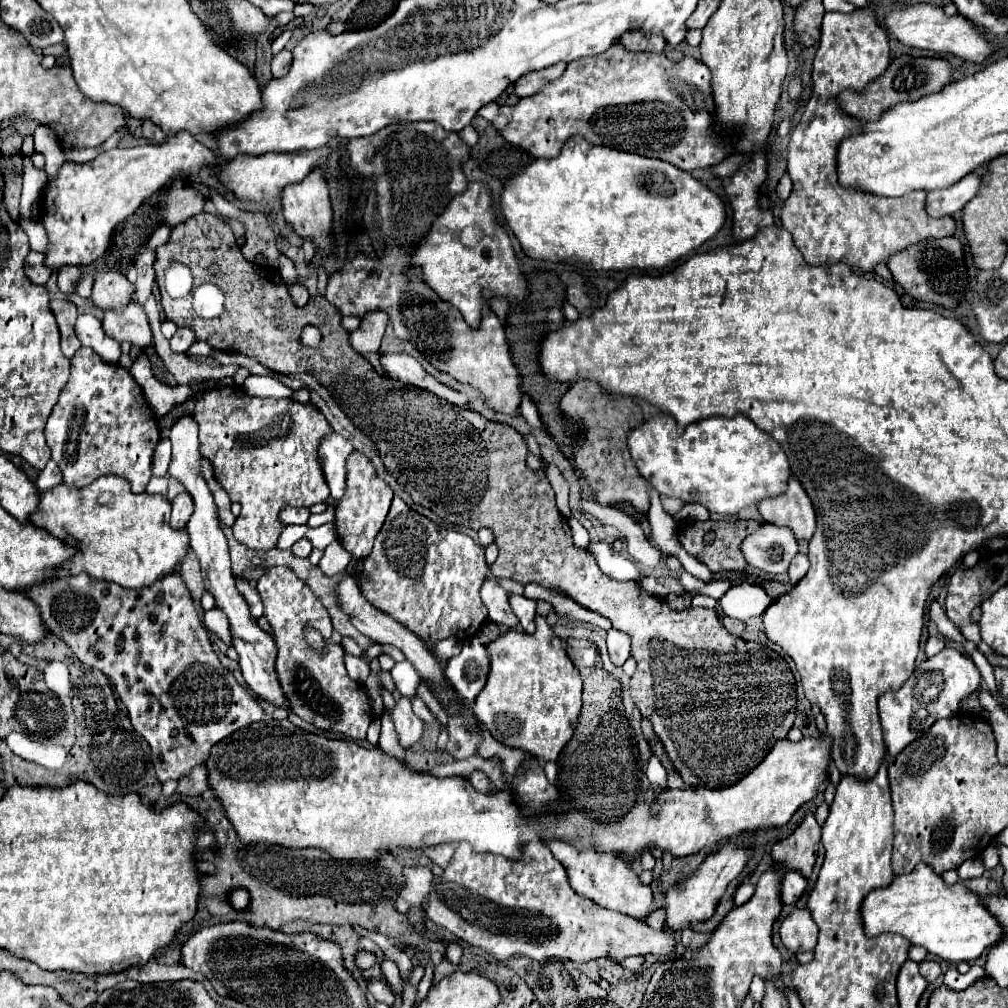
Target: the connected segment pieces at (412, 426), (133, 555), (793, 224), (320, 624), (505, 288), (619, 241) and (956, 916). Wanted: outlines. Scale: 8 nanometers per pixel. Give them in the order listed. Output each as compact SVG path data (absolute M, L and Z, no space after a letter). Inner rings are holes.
M201 213L199 217L191 217L189 221L177 225L177 227L173 229L173 233L171 233L169 243L157 247L155 253L157 253L157 261L155 261L157 285L159 285L159 289L161 289L161 303L163 303L163 311L165 311L165 315L167 315L169 321L173 321L177 327L193 327L195 333L197 333L197 339L209 343L213 349L229 351L229 353L241 353L241 355L247 355L247 357L255 357L261 365L269 367L269 369L275 371L275 373L283 373L283 375L309 373L309 375L313 375L313 377L315 377L315 379L317 379L317 381L319 381L319 383L321 383L321 385L331 393L331 397L339 403L339 407L341 407L343 413L351 419L351 423L353 423L357 429L361 429L363 433L367 433L367 435L371 437L371 441L375 443L375 449L377 449L379 455L381 455L381 461L383 461L385 469L387 469L387 471L389 471L389 473L391 473L399 483L403 483L403 485L407 483L405 489L407 489L411 495L413 495L413 491L417 493L419 501L415 501L415 503L419 503L419 505L431 509L435 515L439 515L443 521L447 521L447 523L451 523L451 525L457 525L457 527L469 527L469 529L475 529L475 531L487 527L487 529L491 529L491 531L495 533L495 543L499 545L499 565L493 565L493 567L491 567L491 569L493 569L493 577L511 577L511 579L521 581L523 585L527 585L527 583L537 583L537 585L541 585L541 587L545 587L545 589L553 589L553 591L565 593L569 599L573 599L573 601L579 603L581 607L585 607L585 609L589 609L589 611L595 611L595 613L607 617L607 619L613 623L615 629L619 629L619 631L623 631L623 633L627 633L627 635L631 637L631 643L633 643L633 651L631 651L631 655L633 655L635 661L637 661L637 671L633 673L633 679L631 679L631 695L633 695L633 701L635 701L635 705L639 707L641 715L647 717L647 719L653 723L653 729L655 729L657 737L663 741L669 759L673 761L675 769L679 771L679 775L681 775L681 779L685 781L687 787L709 787L709 789L711 789L711 787L713 787L713 789L717 787L717 789L721 789L721 787L725 787L725 785L733 785L733 783L739 781L745 773L749 773L749 769L757 767L757 765L765 759L765 755L769 753L769 749L773 747L775 741L787 737L787 733L789 733L789 729L793 727L793 721L795 721L795 705L797 705L797 701L795 701L795 679L793 679L793 673L791 673L787 661L785 661L781 655L777 655L775 651L763 647L763 645L757 643L757 641L743 641L743 639L739 639L739 637L729 635L727 629L721 625L721 621L719 621L715 609L689 607L689 609L685 609L685 611L673 611L673 609L669 609L669 605L665 603L665 599L653 597L653 595L645 593L643 589L637 589L637 583L635 583L635 581L615 581L615 579L607 577L605 573L601 573L601 569L599 569L597 563L595 563L595 557L593 557L589 551L577 549L577 547L573 545L571 529L569 529L569 525L567 525L567 519L565 519L565 517L557 511L557 507L555 507L555 495L553 495L553 489L551 489L551 485L549 485L549 481L547 481L545 469L531 471L531 469L527 467L527 463L525 463L525 459L527 459L527 445L525 445L523 437L521 437L513 427L509 427L509 425L505 425L505 423L497 423L497 421L487 421L483 415L479 415L479 413L475 413L475 411L467 411L467 409L455 407L455 405L447 403L445 399L439 399L437 395L433 395L433 393L429 393L429 391L425 391L425 389L417 389L417 387L413 387L413 385L405 385L405 383L401 383L401 381L397 381L397 379L391 379L391 377L379 375L379 373L371 367L371 363L351 347L349 333L347 333L347 331L341 327L341 323L339 323L339 321L341 321L341 313L339 313L339 309L333 307L333 305L331 305L325 297L321 297L321 295L311 297L309 303L307 303L303 309L295 307L293 301L291 301L291 297L289 297L287 285L285 285L285 281L281 279L279 271L273 269L273 267L255 265L255 263L247 261L247 259L241 255L241 249L239 249L235 237L233 237L233 233L231 233L229 223L223 221L219 215L213 215L213 213ZM175 263L187 265L187 267L191 269L191 273L193 273L193 285L195 285L195 287L199 287L199 285L203 285L203 283L213 283L213 285L217 285L217 287L223 291L223 295L225 295L225 309L223 309L223 313L221 313L217 319L201 319L201 317L197 317L195 311L193 311L193 307L191 307L191 295L187 295L185 299L171 299L171 297L167 295L167 291L165 291L165 269L168 269L169 265L172 266ZM211 265L217 265L217 269L219 269L215 275L209 273L209 267L211 267ZM305 325L315 325L315 327L321 329L323 341L321 341L321 345L319 345L317 349L305 349L305 347L299 345L299 335L301 335L301 329L303 329Z
M99 477L85 489L57 485L55 489L41 493L41 509L33 515L33 525L47 529L53 537L59 537L61 541L67 541L79 549L79 553L63 565L71 575L87 573L93 579L113 581L129 589L139 589L153 585L169 573L175 573L189 551L189 533L187 529L171 529L169 511L171 501L163 495L135 495L123 477Z
M863 9L863 11L853 11L849 15L843 13L825 13L823 25L821 25L821 41L819 49L813 61L813 93L809 103L805 105L805 113L791 133L789 147L787 147L787 173L793 181L793 191L789 199L785 201L785 207L781 211L781 225L793 235L793 241L797 249L803 253L805 261L809 265L835 265L835 263L845 263L849 267L857 267L863 273L871 273L877 263L887 263L891 255L921 243L929 239L943 239L943 237L953 237L955 235L955 219L953 217L939 217L933 219L929 217L925 209L927 201L927 191L914 191L909 196L902 197L881 197L873 195L855 187L845 187L839 183L837 177L837 149L839 143L849 137L853 131L857 131L863 121L849 117L839 105L839 93L845 89L849 91L863 91L869 81L875 81L885 73L889 67L889 39L881 29L877 29L877 17Z
M271 567L257 581L257 591L265 605L265 619L271 625L273 641L277 645L275 671L279 685L289 703L289 711L299 715L303 721L313 723L319 729L349 735L363 741L371 723L371 701L361 683L353 681L345 669L345 649L331 643L331 619L323 603L313 595L309 585L301 581L289 567ZM303 625L315 627L327 641L323 653L313 651L301 639Z
M481 181L469 183L467 191L449 203L445 213L433 223L431 235L417 247L413 265L423 269L425 283L433 287L443 301L457 307L471 327L479 325L481 305L489 297L503 295L509 301L523 301L527 293L527 283L517 267L511 241L501 223L497 223L491 189ZM465 227L467 245L461 245Z
M573 137L567 145L563 145L563 151L559 157L553 159L537 159L533 165L523 169L517 177L513 177L501 195L501 213L505 217L505 223L513 229L515 237L519 239L523 251L531 259L545 259L545 261L565 261L565 263L583 263L591 265L597 271L625 271L625 269L641 269L641 271L661 271L671 267L671 263L679 261L681 257L687 257L693 249L701 247L705 241L713 239L725 225L725 203L717 193L713 193L709 187L699 183L697 179L691 177L691 173L677 169L675 165L661 161L661 159L651 159L643 155L633 155L609 147L595 147L587 143L583 137Z
M919 863L911 873L897 875L891 885L873 889L859 909L863 931L867 937L893 933L905 937L911 945L927 949L951 963L973 961L1001 937L1001 927L985 911L979 897L963 883L945 885L939 875L925 863Z

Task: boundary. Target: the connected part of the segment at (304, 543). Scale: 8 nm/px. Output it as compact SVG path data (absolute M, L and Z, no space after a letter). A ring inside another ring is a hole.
M299 539L299 541L293 543L293 547L291 547L291 553L293 553L295 557L309 557L311 551L313 551L313 547L311 547L309 539Z

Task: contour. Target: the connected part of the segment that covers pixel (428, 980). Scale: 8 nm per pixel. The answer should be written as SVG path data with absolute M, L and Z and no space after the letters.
M431 961L425 967L425 973L418 985L418 992L413 1007L416 1006L420 1001L422 1001L427 996L433 984L434 968L435 966Z

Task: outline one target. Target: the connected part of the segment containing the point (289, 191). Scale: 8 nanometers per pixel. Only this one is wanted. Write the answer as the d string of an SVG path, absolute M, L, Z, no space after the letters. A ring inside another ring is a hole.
M311 169L311 173L293 185L287 185L281 193L281 205L283 205L283 215L287 219L287 223L291 223L295 227L295 233L305 237L305 239L315 239L317 243L317 253L321 255L329 255L333 249L331 243L331 203L329 203L329 191L327 191L327 183L321 175L321 169Z

